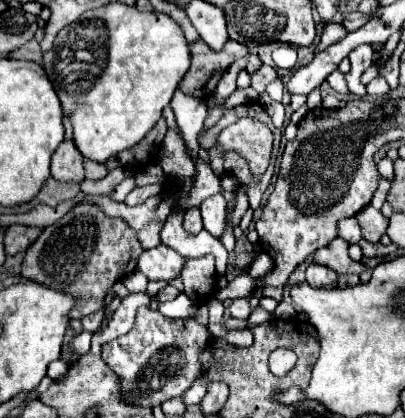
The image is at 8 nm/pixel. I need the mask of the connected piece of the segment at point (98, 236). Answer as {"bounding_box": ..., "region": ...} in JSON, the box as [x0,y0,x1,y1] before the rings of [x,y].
{"bounding_box":[22,202,142,320],"region":[[[78,202],[54,226],[44,228],[38,240],[26,250],[22,276],[76,296],[78,304],[70,316],[80,320],[104,306],[106,292],[116,280],[136,270],[142,252],[136,232],[126,220],[106,216],[94,202]]]}

